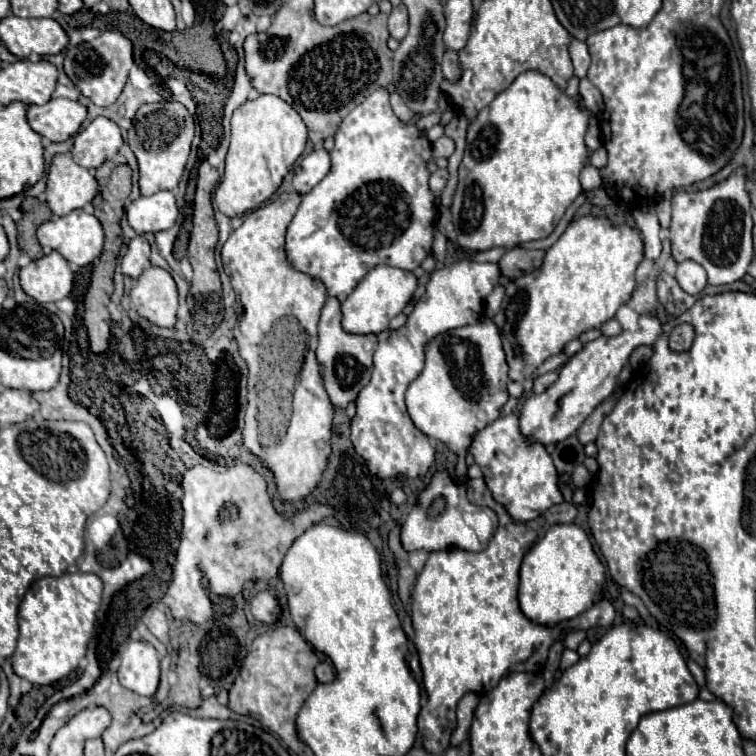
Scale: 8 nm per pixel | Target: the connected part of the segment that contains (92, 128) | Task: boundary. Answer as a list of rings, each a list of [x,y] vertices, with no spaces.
[[[97,117],[75,135],[75,147],[71,153],[77,165],[97,169],[105,161],[113,159],[121,145],[123,137],[119,127],[107,117]]]

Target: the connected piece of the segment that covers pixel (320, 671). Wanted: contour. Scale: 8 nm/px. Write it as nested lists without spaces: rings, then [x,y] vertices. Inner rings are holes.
[[[321,663],[317,669],[315,669],[315,675],[317,675],[317,681],[319,683],[331,683],[335,679],[335,671],[331,665],[327,663]]]

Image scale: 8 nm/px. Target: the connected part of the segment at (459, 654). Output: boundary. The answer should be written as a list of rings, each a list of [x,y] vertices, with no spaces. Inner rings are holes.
[[[483,479],[467,481],[467,495],[473,495],[475,503],[487,505],[499,517],[499,527],[489,541],[487,549],[479,553],[463,549],[443,549],[433,551],[417,577],[413,589],[413,629],[417,621],[417,651],[423,669],[423,685],[429,695],[427,707],[419,713],[419,733],[423,737],[423,747],[429,753],[441,755],[449,747],[451,733],[457,727],[455,707],[457,701],[469,693],[487,693],[495,689],[495,683],[507,675],[513,667],[525,671],[529,659],[543,645],[541,663],[547,661],[549,647],[557,641],[563,627],[591,629],[609,627],[615,617],[611,601],[601,599],[583,615],[555,625],[545,627],[527,619],[517,601],[517,581],[519,565],[525,551],[539,539],[539,533],[547,527],[547,515],[539,515],[533,521],[517,523],[511,519],[507,509],[497,503]]]

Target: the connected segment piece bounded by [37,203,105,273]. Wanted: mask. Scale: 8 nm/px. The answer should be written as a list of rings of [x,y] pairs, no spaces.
[[[91,203],[81,209],[71,211],[65,217],[53,217],[51,221],[43,223],[37,229],[37,239],[39,239],[41,247],[49,247],[49,249],[59,251],[69,261],[69,266],[74,273],[85,267],[85,265],[93,263],[101,255],[101,251],[103,251],[103,237],[105,237],[103,235],[103,227],[101,227],[99,219],[95,217],[94,207]]]

